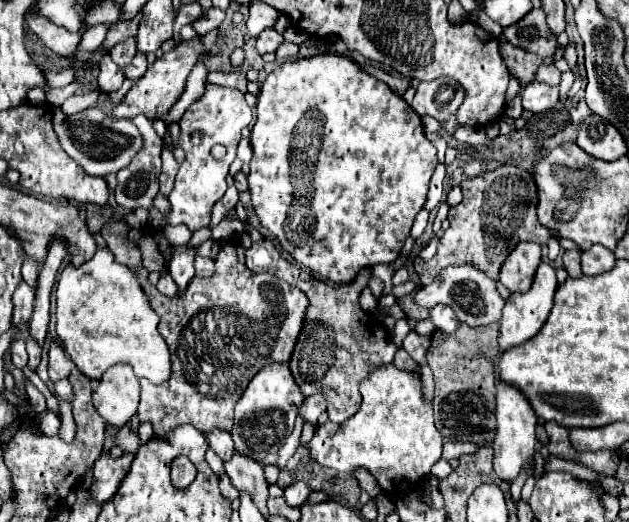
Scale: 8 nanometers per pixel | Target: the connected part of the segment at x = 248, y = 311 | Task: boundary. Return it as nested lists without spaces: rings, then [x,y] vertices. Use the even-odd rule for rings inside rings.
[[[227,240],[221,244],[221,250],[215,258],[215,274],[209,278],[193,278],[183,298],[167,298],[157,292],[155,286],[147,282],[147,270],[137,262],[137,252],[131,246],[129,256],[123,260],[141,282],[141,288],[145,290],[145,296],[149,298],[149,304],[153,310],[157,310],[161,322],[159,332],[165,338],[169,352],[171,352],[171,378],[169,382],[157,386],[149,380],[141,380],[141,404],[139,404],[139,420],[149,420],[153,424],[153,430],[161,436],[165,436],[169,430],[181,426],[181,424],[193,424],[203,434],[211,428],[225,428],[231,430],[233,426],[233,408],[237,400],[241,398],[245,386],[251,382],[251,378],[269,362],[289,362],[293,346],[297,342],[297,336],[305,322],[305,308],[309,304],[307,296],[287,284],[279,282],[277,276],[265,272],[255,274],[249,268],[245,268],[245,256],[243,248],[237,240]]]

